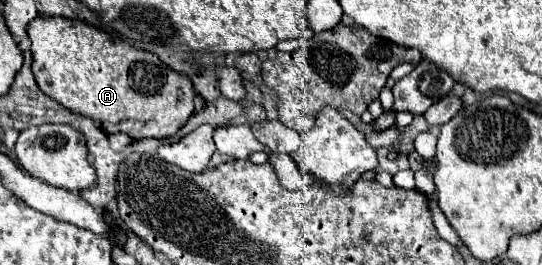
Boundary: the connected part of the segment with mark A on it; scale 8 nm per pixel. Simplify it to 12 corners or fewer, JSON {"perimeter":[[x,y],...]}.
{"perimeter":[[72,18],[28,26],[44,94],[106,134],[170,138],[190,78]]}

